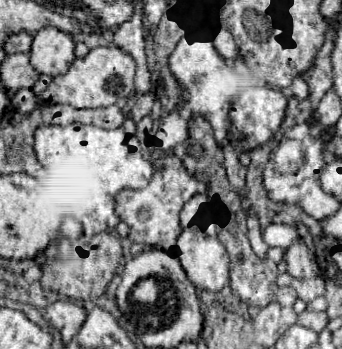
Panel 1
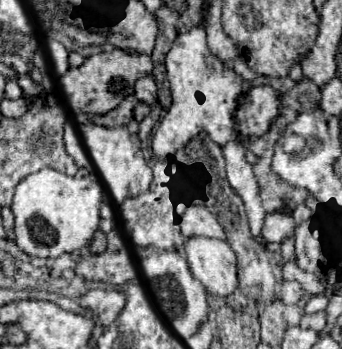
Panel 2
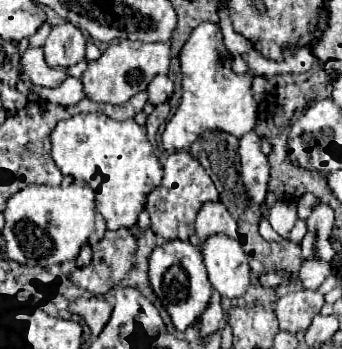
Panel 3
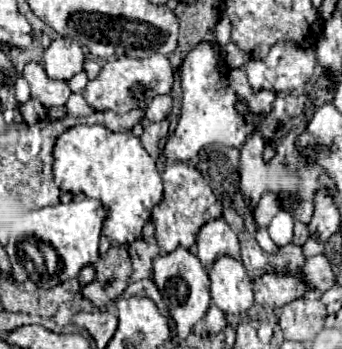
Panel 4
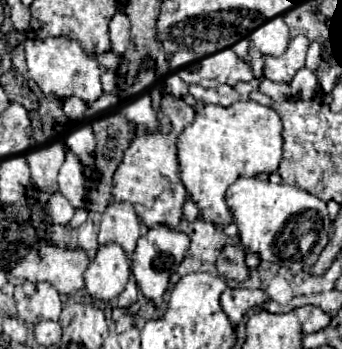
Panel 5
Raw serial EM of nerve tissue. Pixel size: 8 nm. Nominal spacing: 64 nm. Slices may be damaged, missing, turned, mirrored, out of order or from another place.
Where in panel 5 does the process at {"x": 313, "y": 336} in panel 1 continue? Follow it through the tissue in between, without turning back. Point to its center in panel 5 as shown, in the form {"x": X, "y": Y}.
{"x": 13, "y": 331}

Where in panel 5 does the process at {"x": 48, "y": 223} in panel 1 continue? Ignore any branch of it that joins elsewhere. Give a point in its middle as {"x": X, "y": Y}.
{"x": 267, "y": 217}

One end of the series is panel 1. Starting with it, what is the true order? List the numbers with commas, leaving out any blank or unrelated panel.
1, 2, 3, 4, 5

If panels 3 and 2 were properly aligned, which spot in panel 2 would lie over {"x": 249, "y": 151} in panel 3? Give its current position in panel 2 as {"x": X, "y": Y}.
{"x": 235, "y": 160}

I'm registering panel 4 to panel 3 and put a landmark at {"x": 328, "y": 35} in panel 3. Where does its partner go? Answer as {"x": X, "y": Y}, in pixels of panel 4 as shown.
{"x": 325, "y": 45}

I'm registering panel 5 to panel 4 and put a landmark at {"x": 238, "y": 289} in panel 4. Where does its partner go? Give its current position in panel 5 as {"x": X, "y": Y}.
{"x": 102, "y": 270}

